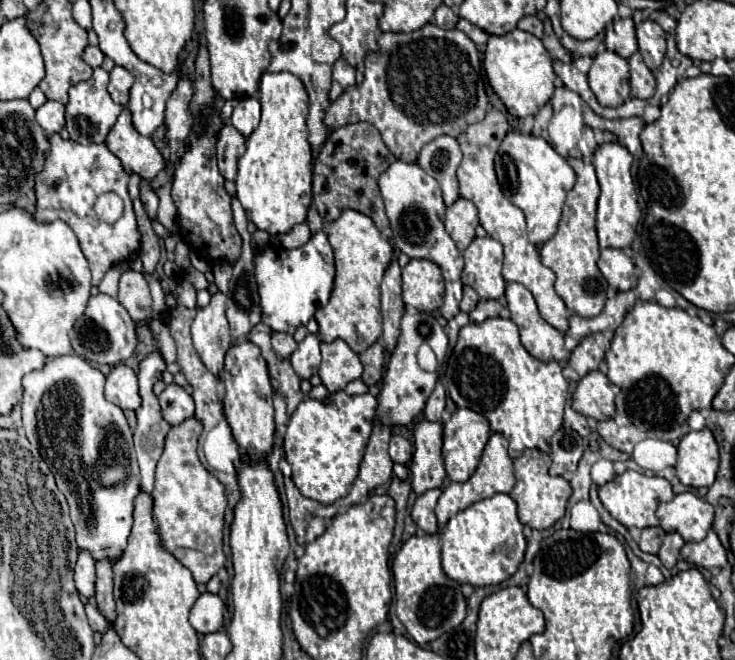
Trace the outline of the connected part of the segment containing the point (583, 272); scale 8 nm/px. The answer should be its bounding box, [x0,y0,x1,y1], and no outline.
[540,158,608,318]

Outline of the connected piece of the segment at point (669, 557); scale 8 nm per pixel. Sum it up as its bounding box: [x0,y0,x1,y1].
[658,532,684,568]

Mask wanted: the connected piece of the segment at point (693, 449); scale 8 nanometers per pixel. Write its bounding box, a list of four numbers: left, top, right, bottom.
[676,428,718,486]

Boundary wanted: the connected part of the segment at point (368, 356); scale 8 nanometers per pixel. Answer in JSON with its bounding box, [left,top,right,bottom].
[360,342,386,386]

